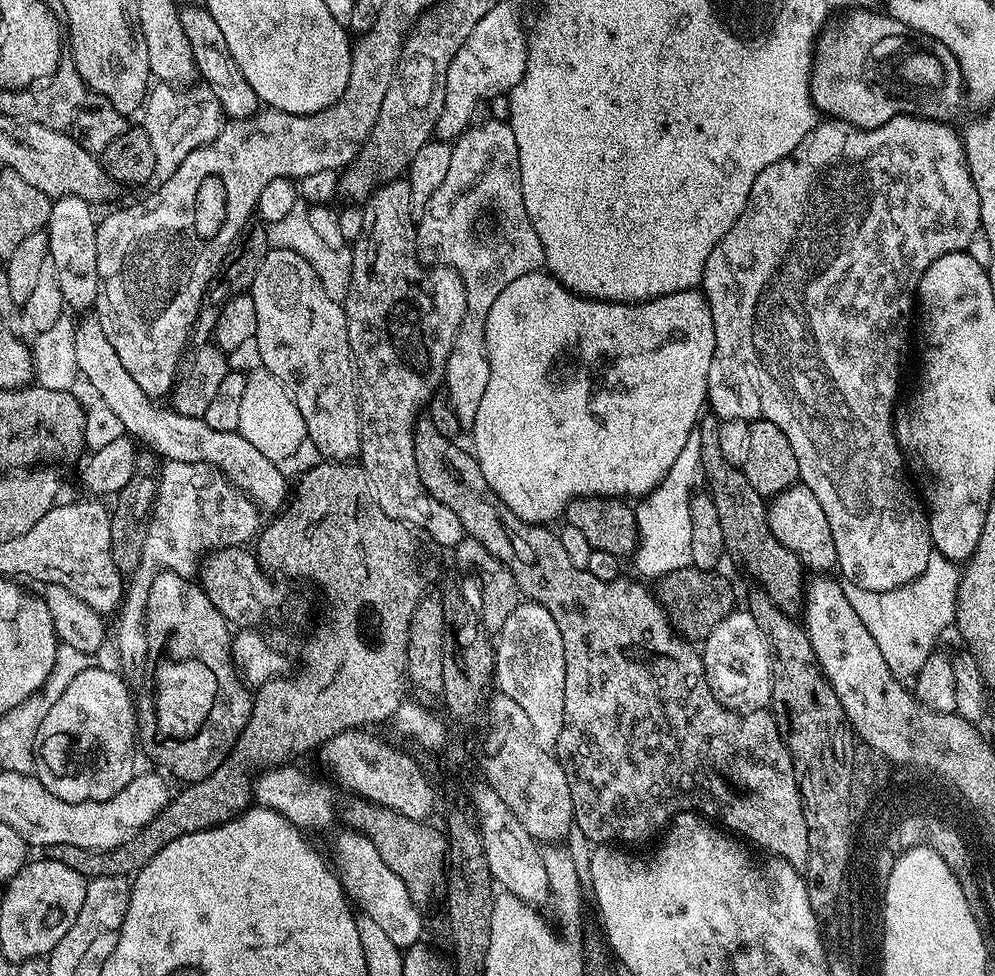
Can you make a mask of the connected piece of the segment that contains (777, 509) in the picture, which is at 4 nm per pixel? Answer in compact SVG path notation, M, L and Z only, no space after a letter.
M797 482L791 488L771 497L768 504L768 521L770 530L774 530L774 538L778 538L778 542L782 542L786 550L793 552L805 569L824 574L829 571L827 568L837 567L834 534L830 534L830 522L826 522L822 505L806 485Z

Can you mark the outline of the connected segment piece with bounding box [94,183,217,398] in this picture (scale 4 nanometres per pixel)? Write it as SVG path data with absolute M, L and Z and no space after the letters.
M161 183L149 204L120 208L96 226L100 291L94 315L130 378L153 398L173 391L185 355L184 347L190 344L193 335L203 292L217 275L215 270L206 270L204 266L178 264L176 248L172 242L162 240L166 238L168 222L176 222L168 220L166 212L168 188Z

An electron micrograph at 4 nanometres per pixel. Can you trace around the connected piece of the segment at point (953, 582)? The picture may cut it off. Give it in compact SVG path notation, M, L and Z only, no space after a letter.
M934 554L919 578L900 588L875 592L851 582L843 585L844 596L854 608L854 614L862 618L862 626L870 630L882 658L886 658L886 666L890 666L897 678L915 677L937 647L936 639L953 627L961 575L957 561Z

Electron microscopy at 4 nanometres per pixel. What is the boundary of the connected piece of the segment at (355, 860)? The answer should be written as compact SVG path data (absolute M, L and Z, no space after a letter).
M355 830L342 833L336 840L334 868L349 901L355 902L358 908L358 903L360 903L359 911L365 916L374 918L374 922L378 922L378 926L382 926L382 930L386 930L386 934L389 936L390 942L394 942L394 946L405 950L412 944L421 943L423 936L420 935L424 932L424 920L420 917L421 909L414 902L414 898L410 898L410 890L406 890L406 882L402 882L402 878L398 878L398 874L394 874L394 870L390 870L390 866L386 866L386 862L382 862L382 854L378 854L372 839Z

